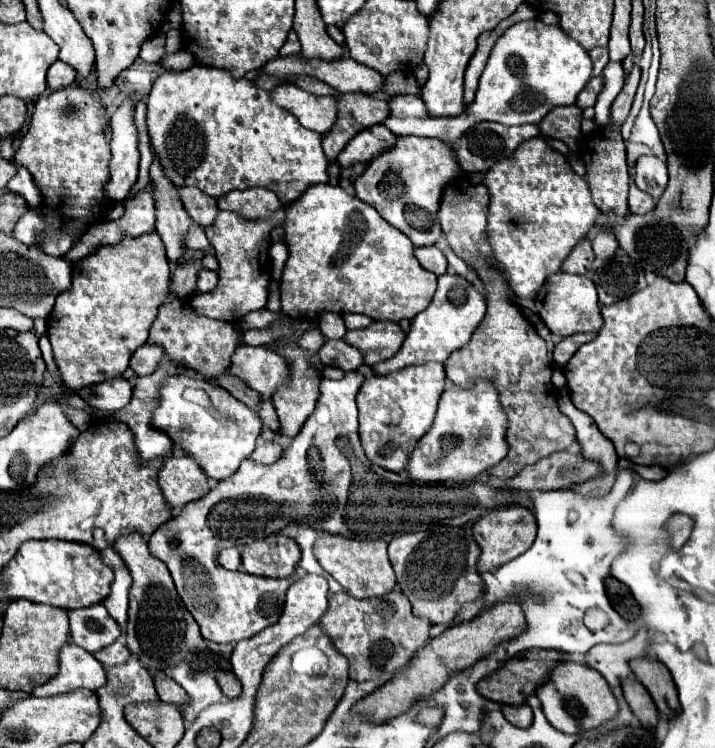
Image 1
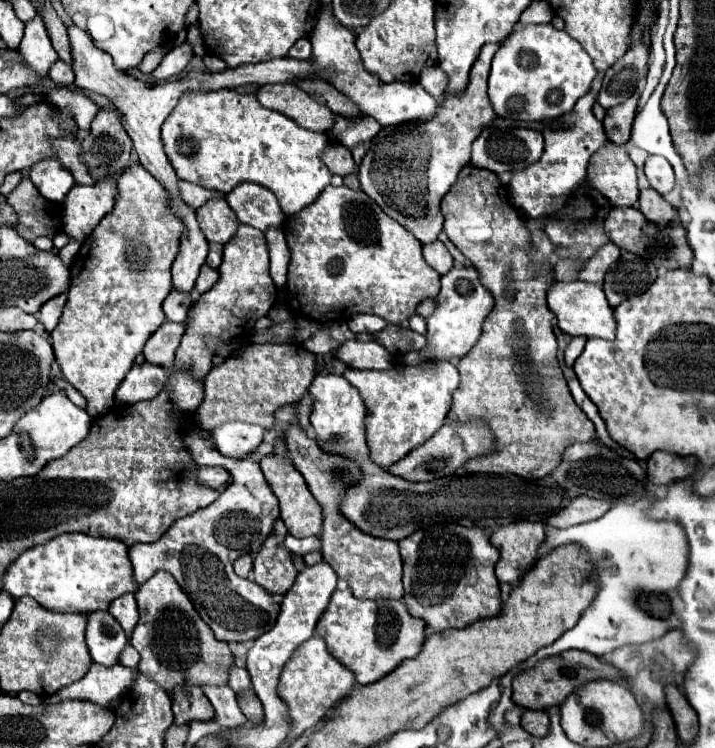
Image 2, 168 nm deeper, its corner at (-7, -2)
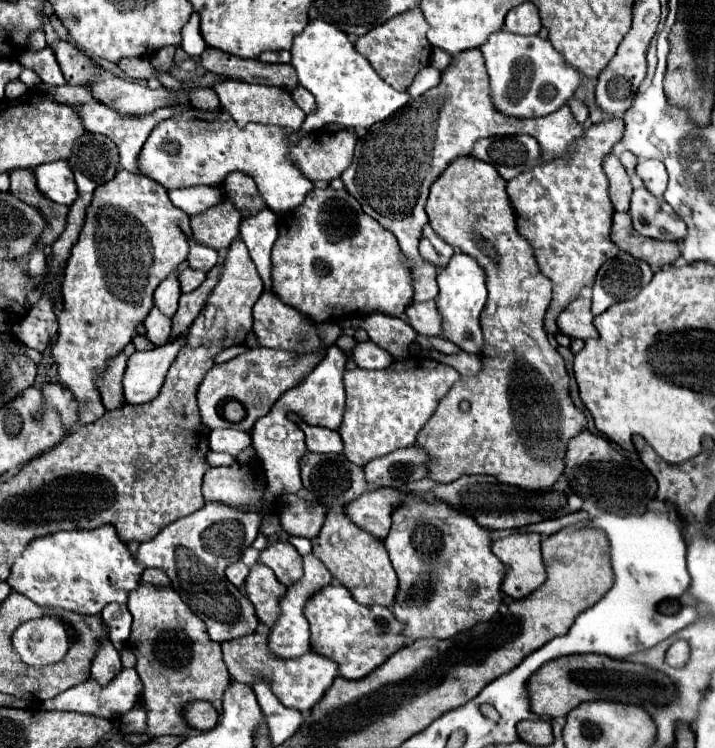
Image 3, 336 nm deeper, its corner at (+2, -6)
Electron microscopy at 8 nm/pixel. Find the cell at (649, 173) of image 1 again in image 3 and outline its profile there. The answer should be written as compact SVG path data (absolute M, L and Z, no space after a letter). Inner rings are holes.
M656 159L640 161L636 165L636 173L642 177L650 193L654 193L656 197L662 197L662 193L666 191L666 183L668 183L668 173L662 161L656 161Z

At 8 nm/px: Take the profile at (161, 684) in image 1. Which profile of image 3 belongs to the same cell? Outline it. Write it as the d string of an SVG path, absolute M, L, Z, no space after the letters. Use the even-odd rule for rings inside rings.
M196 701L196 703L186 705L184 719L188 721L190 727L200 729L200 731L208 731L208 729L212 729L212 725L216 725L218 713L216 713L216 709L214 709L212 703Z

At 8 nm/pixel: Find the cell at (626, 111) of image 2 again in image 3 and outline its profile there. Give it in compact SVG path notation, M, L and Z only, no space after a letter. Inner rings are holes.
M616 119L592 125L566 159L546 161L508 181L518 233L530 241L540 271L554 285L544 319L544 327L550 335L560 333L556 325L560 311L580 295L582 287L592 285L600 265L618 253L618 247L610 239L614 209L608 197L608 179L602 169L602 159L612 151L614 143L620 141L622 129L624 125Z

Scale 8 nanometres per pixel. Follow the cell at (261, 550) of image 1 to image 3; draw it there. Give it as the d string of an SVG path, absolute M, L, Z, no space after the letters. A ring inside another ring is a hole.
M256 563L250 569L246 579L246 595L252 601L260 623L272 627L280 615L280 599L284 597L286 587L274 577L272 569L262 563Z

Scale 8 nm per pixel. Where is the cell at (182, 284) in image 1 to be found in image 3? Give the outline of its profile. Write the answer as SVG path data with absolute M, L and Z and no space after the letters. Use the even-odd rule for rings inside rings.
M152 309L148 313L148 317L144 319L144 337L152 343L152 345L164 345L170 339L170 319L166 315L162 315L158 309Z

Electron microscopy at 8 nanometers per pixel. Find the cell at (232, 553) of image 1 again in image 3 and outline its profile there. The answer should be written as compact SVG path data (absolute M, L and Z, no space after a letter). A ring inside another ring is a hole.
M238 561L238 563L232 563L232 565L226 569L227 579L230 579L230 583L234 583L238 589L244 586L248 574L249 568L244 565L242 561Z

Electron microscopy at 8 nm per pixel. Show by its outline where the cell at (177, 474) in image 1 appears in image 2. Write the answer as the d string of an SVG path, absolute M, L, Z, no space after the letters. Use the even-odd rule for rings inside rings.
M197 467L195 477L199 485L205 485L209 489L217 489L219 485L231 481L231 475L223 467Z

